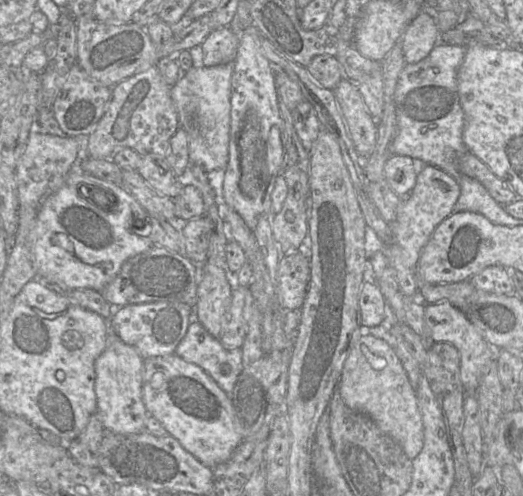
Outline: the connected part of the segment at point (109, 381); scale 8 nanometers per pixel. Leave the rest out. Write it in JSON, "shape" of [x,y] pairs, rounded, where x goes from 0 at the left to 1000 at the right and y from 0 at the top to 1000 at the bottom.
{"shape":[[[207,653],[203,700],[182,728],[184,833],[189,837],[199,865],[231,877],[262,875],[279,867],[277,847],[285,835],[272,804],[273,730],[275,724],[264,708],[254,698],[239,694],[210,665]]]}

